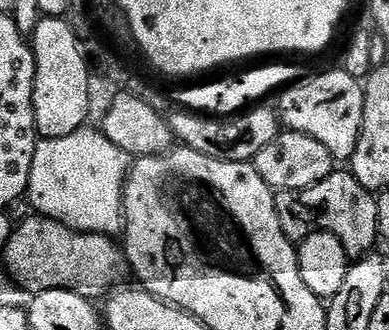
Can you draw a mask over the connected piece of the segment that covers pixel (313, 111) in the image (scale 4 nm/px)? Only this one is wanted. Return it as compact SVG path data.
M342 68L305 78L288 85L278 95L277 113L280 123L293 132L313 136L313 140L325 144L325 148L329 148L331 155L340 163L350 163L361 136L361 116L365 112L363 82L349 76Z

